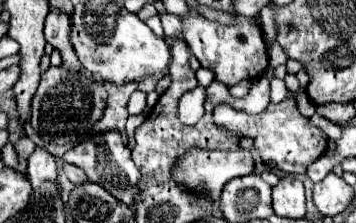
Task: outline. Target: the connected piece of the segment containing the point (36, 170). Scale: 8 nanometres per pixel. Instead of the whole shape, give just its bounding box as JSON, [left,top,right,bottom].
[27,147,57,189]

